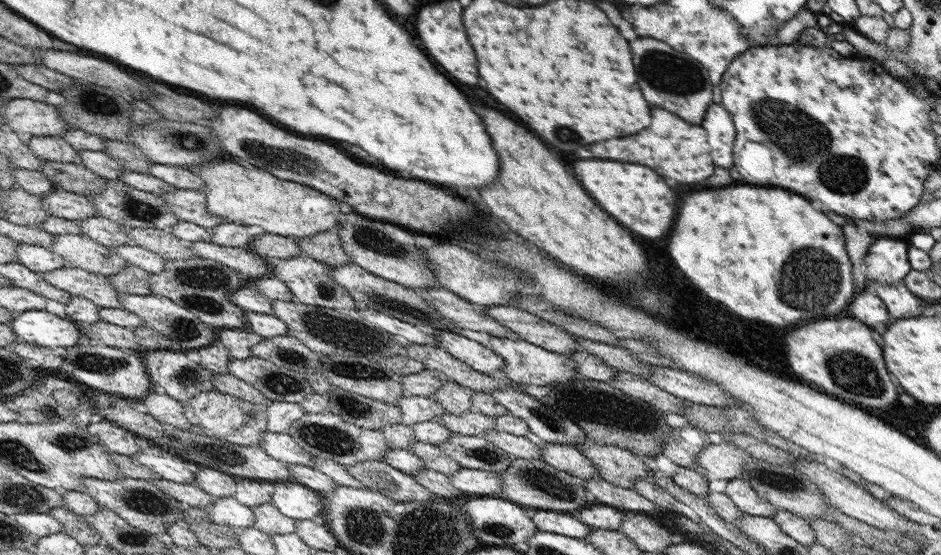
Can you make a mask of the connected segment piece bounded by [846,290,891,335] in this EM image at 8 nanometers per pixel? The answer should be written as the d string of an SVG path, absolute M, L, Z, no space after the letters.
M863 290L862 293L853 294L846 314L882 335L882 332L891 324L887 320L887 312L886 306L877 295L870 290Z

